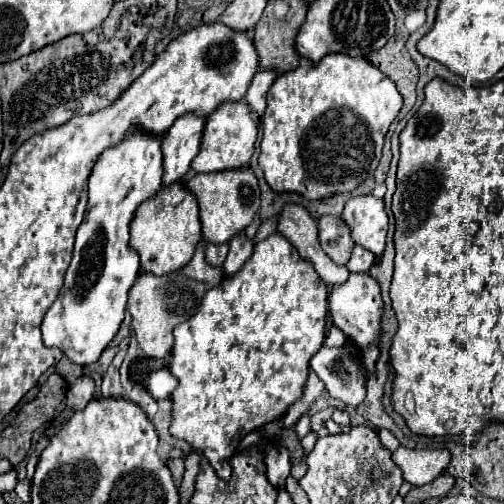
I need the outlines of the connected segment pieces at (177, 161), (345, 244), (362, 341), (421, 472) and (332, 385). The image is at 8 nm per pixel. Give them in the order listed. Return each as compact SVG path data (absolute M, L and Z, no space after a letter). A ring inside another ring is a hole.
M186 113L178 121L174 121L174 125L166 131L162 139L164 185L182 181L188 175L190 163L200 151L204 125L206 125L206 117L200 117L196 113Z
M330 215L318 219L318 237L320 237L320 247L330 255L330 259L336 265L348 263L354 241L350 235L350 227L344 223L344 219Z
M350 273L346 283L336 285L336 289L332 289L328 305L330 305L332 323L338 329L342 329L342 333L354 343L356 349L364 351L370 345L376 345L380 341L384 301L380 295L380 285L374 277L370 277L368 273Z
M398 447L392 459L402 469L402 475L414 487L430 483L438 477L450 463L450 453L446 449L408 449Z
M322 347L310 361L312 371L324 381L330 397L340 399L346 405L360 405L366 397L364 379L356 361L346 349Z

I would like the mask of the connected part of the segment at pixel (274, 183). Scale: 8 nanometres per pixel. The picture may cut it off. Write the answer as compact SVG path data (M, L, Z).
M330 53L324 55L324 59L320 59L318 63L302 57L300 65L294 71L286 71L280 73L278 79L274 81L274 85L268 91L268 107L266 113L262 115L262 143L260 143L260 157L258 157L258 165L264 171L264 177L268 181L268 185L272 187L272 191L296 191L300 195L304 195L306 199L324 199L336 193L346 193L358 187L358 183L362 183L366 177L370 177L374 173L374 169L380 163L380 155L382 155L382 145L384 145L384 135L388 133L390 123L394 121L394 117L398 115L402 107L402 95L398 93L394 81L390 77L386 77L378 67L374 67L368 59L364 57L348 57L344 53Z

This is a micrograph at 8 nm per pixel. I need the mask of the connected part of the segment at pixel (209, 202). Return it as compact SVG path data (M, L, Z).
M230 169L218 173L196 173L186 179L186 187L196 195L200 205L202 239L206 243L226 243L230 237L242 233L260 209L260 189L254 173L246 169Z

